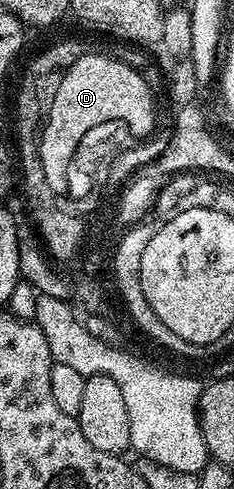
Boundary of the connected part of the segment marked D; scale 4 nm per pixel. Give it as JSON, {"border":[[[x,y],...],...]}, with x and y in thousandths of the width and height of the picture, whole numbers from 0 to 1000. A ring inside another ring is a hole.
{"border":[[[389,104],[299,149],[278,174],[265,174],[265,184],[248,188],[209,264],[171,290],[171,331],[188,346],[192,372],[231,397],[278,397],[303,384],[291,337],[312,313],[333,309],[355,274],[466,249],[509,249],[564,260],[577,258],[594,231],[632,231],[632,215],[624,223],[607,223],[615,215],[581,194],[598,190],[590,170],[607,157],[611,151],[534,123],[521,127],[487,117],[432,117],[419,104]]]}

